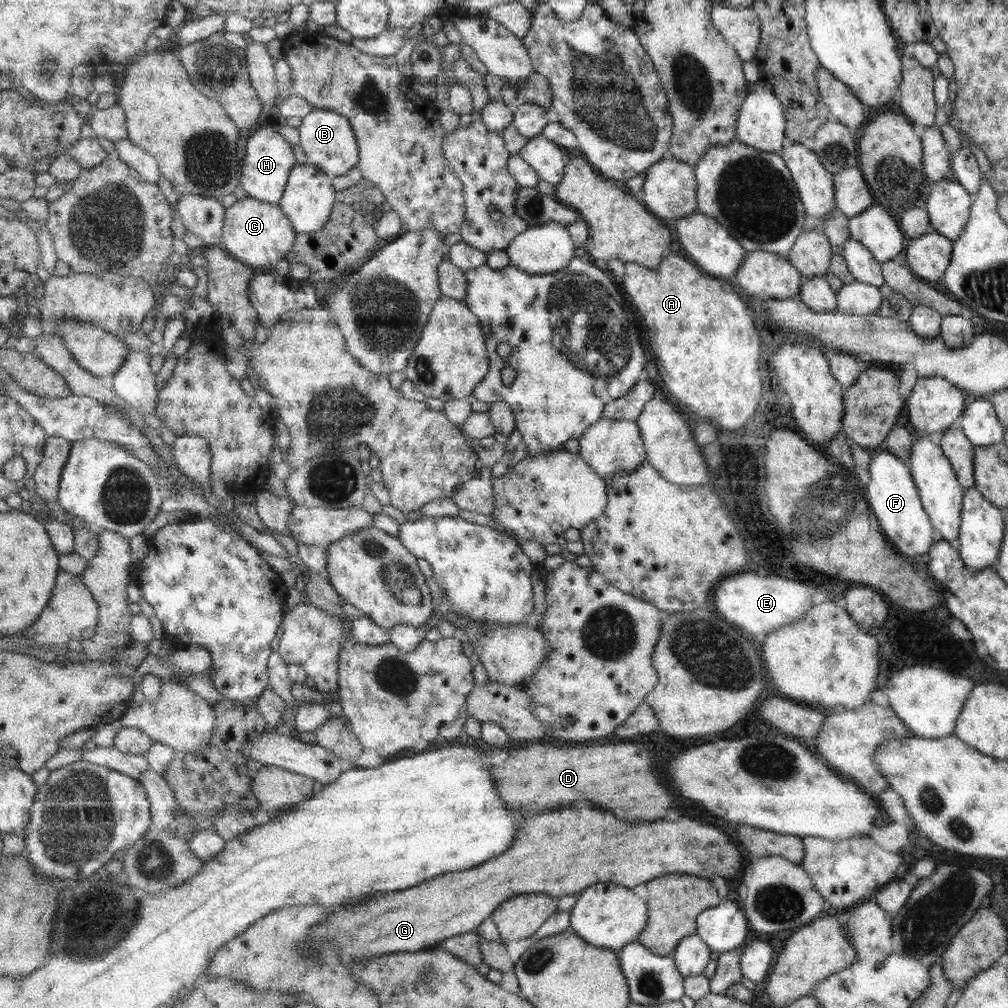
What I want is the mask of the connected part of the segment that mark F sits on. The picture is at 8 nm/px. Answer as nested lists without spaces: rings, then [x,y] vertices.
[[[879,446],[869,459],[868,472],[869,482],[866,484],[865,500],[871,502],[869,508],[879,520],[878,527],[883,536],[907,558],[925,554],[933,543],[933,528],[921,506],[909,468],[883,446]]]

